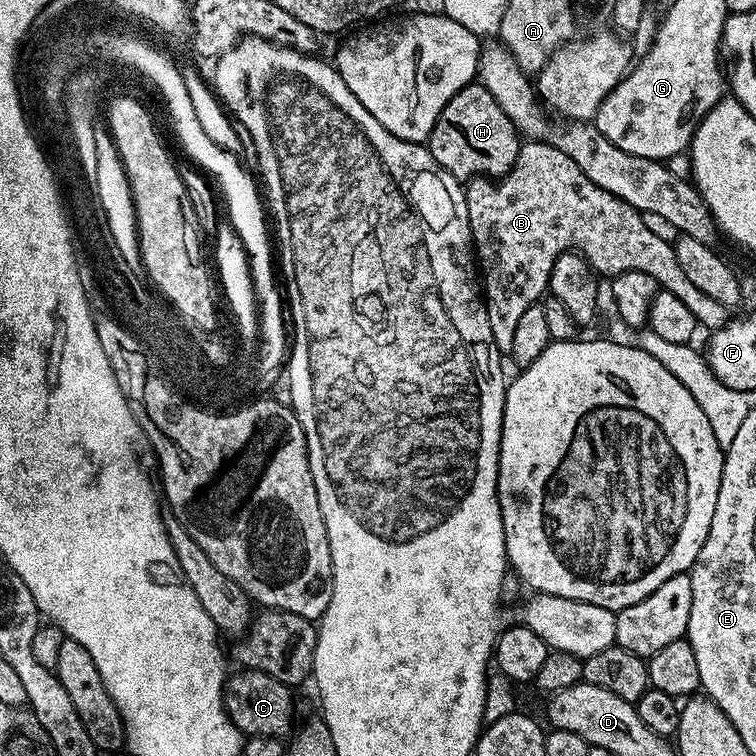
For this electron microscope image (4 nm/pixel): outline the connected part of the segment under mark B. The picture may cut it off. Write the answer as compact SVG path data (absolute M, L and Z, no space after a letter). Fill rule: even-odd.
M525 139L509 172L497 180L474 176L463 185L463 189L474 253L476 252L477 258L480 259L480 268L484 271L482 299L488 309L490 334L494 334L496 348L501 354L511 353L514 330L518 327L522 314L525 310L530 310L530 306L548 292L550 270L554 270L554 262L563 252L580 253L593 272L601 277L605 276L604 278L630 270L642 270L642 274L650 274L657 286L674 294L674 298L679 298L690 309L690 314L694 314L701 329L721 328L730 319L729 309L714 302L710 294L702 294L702 290L698 290L698 286L694 286L694 282L686 278L682 266L678 266L675 247L658 238L645 225L638 209L622 202L622 198L602 190L602 186L594 186L594 182L590 182L590 178L586 178L586 174L578 170L578 162L562 154L562 150L558 150L553 144L546 144L543 140Z

